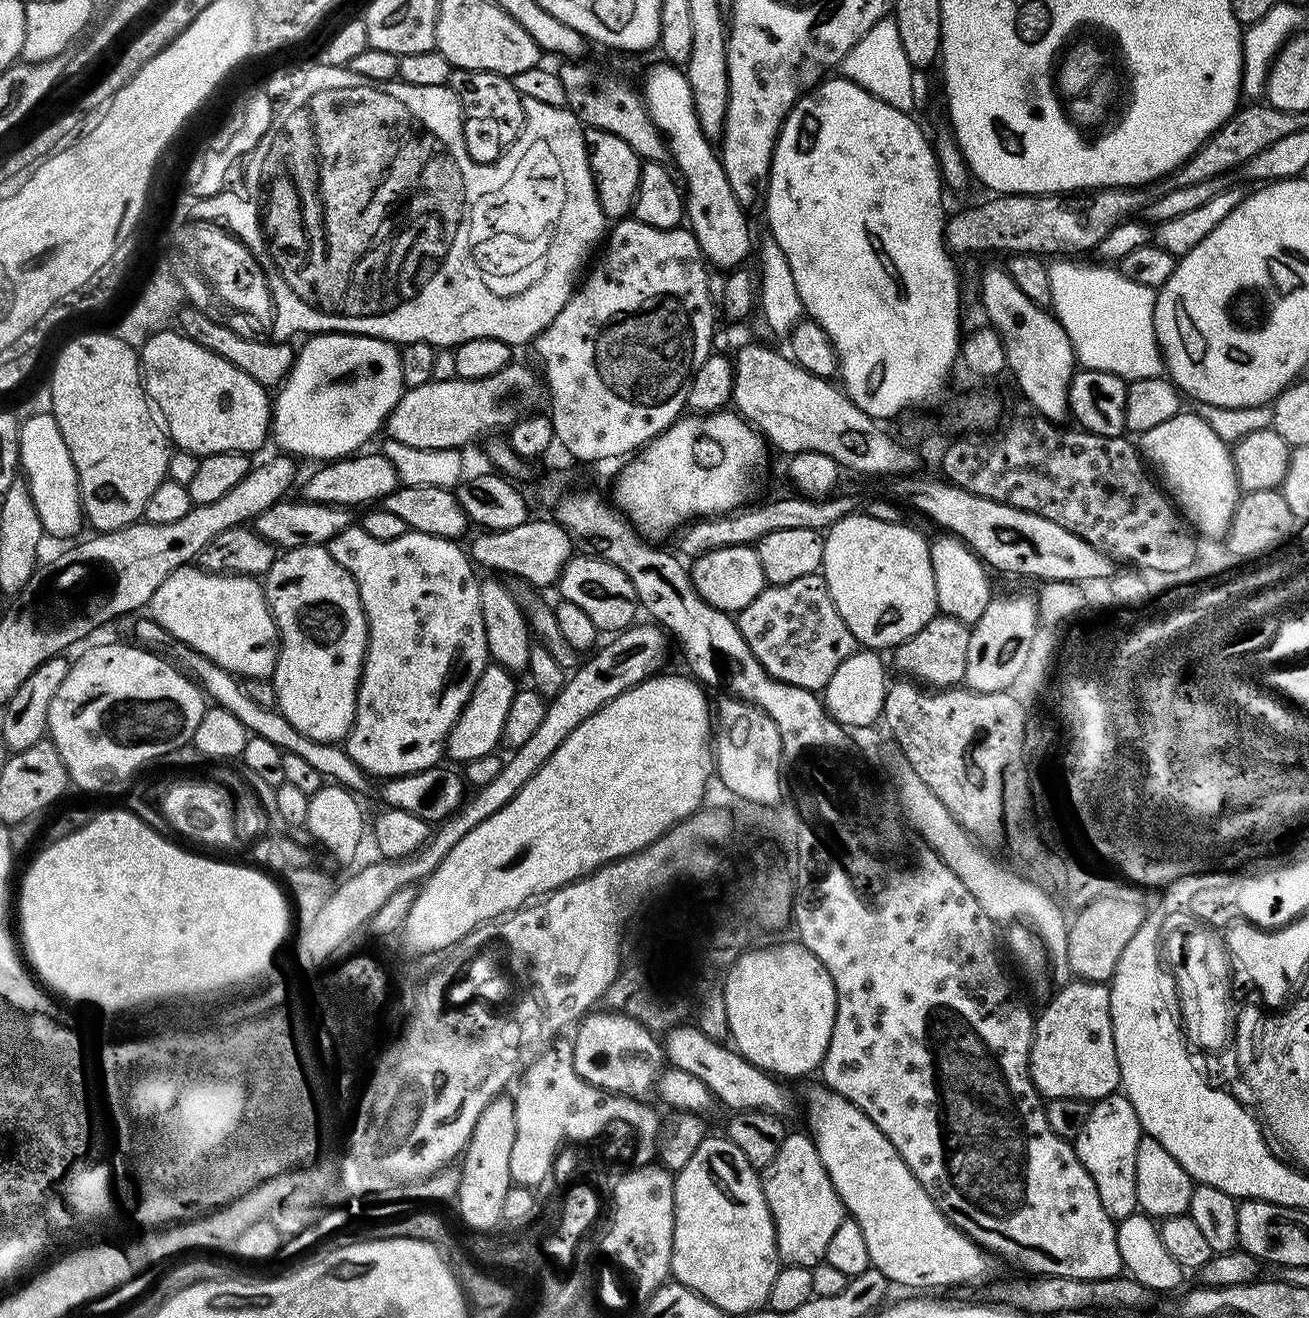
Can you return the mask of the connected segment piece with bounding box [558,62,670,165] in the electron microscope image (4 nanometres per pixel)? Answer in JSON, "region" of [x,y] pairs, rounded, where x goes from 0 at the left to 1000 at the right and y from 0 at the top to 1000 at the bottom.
{"region":[[[431,47],[426,52],[429,68],[432,68],[434,83],[442,89],[447,98],[456,97],[463,99],[463,102],[472,102],[481,114],[488,117],[490,122],[510,125],[512,121],[510,111],[497,90],[491,72],[487,68],[485,70],[478,61],[473,61],[469,55],[460,55],[446,48],[449,47]]]}

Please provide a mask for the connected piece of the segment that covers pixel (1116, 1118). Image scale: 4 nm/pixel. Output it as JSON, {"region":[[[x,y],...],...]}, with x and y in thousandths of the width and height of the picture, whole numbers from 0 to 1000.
{"region":[[[850,830],[837,835],[831,847],[820,864],[820,870],[827,885],[839,900],[842,917],[850,926],[855,927],[867,922],[869,912],[868,906],[868,879],[872,857],[866,839],[858,830]]]}

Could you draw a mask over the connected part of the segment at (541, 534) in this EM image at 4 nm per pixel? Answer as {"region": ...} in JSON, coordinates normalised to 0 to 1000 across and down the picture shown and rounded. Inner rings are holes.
{"region":[[[405,393],[399,396],[399,399],[393,399],[390,402],[377,404],[370,402],[367,407],[359,415],[359,422],[364,429],[371,428],[373,431],[377,431],[378,435],[390,434],[393,437],[398,437],[406,443],[416,446],[418,443],[424,444],[427,441],[428,435],[430,434],[435,425],[439,421],[437,417],[438,407],[434,401],[426,397],[424,394],[409,395]]]}

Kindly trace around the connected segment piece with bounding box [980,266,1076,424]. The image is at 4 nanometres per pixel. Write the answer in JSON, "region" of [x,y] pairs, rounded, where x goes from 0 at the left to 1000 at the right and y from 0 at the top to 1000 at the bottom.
{"region":[[[764,202],[764,203],[755,203],[752,206],[752,210],[749,212],[749,228],[752,230],[752,237],[755,239],[754,245],[763,253],[765,256],[765,266],[767,268],[767,273],[770,280],[773,281],[773,284],[780,296],[784,300],[783,303],[794,316],[799,316],[801,319],[806,322],[812,321],[817,316],[816,311],[816,302],[817,302],[817,291],[819,289],[819,285],[822,281],[822,272],[821,267],[820,266],[819,260],[817,259],[817,255],[814,253],[814,250],[811,247],[809,242],[801,234],[794,234],[790,229],[787,229],[787,226],[784,226],[784,223],[781,223],[781,220],[778,220],[778,214],[775,214],[775,211],[772,211],[769,203]]]}

